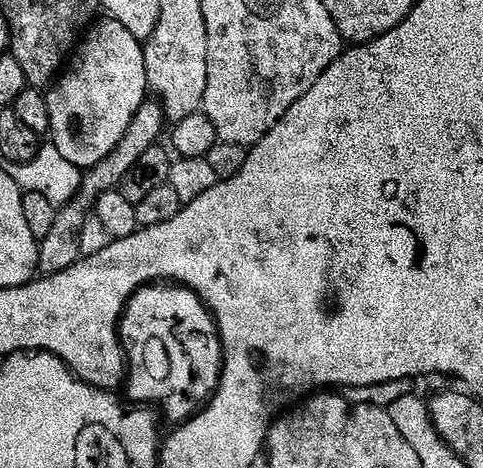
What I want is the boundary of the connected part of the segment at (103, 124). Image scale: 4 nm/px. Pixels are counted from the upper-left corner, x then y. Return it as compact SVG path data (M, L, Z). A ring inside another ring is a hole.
M112 19L105 21L104 25L95 23L86 30L65 72L50 86L51 93L46 98L51 120L49 133L50 136L55 136L53 144L69 163L75 164L82 171L94 168L121 143L125 133L136 124L135 112L142 107L143 100L149 94L143 45L120 22Z

